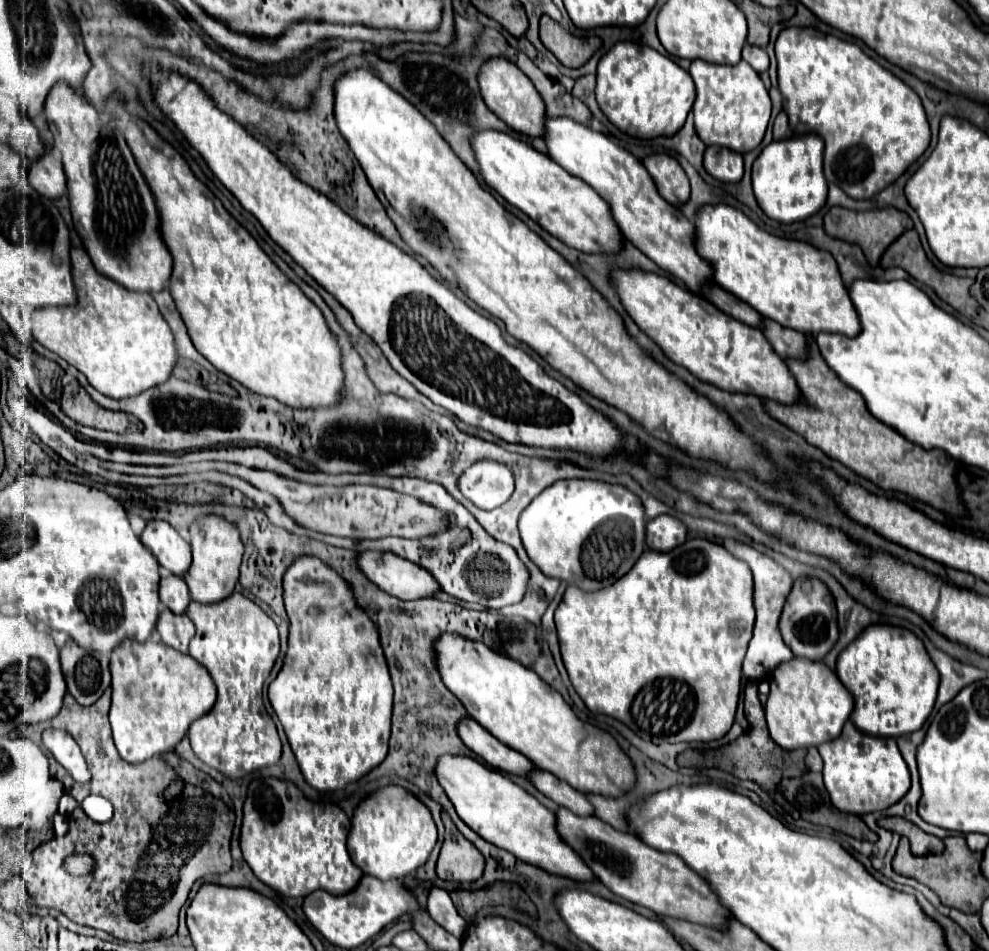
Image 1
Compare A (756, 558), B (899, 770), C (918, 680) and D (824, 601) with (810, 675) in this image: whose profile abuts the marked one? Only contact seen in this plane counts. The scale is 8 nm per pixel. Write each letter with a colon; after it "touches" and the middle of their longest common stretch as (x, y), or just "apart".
A: touches (779, 665)
B: touches (835, 737)
C: touches (848, 691)
D: touches (808, 660)

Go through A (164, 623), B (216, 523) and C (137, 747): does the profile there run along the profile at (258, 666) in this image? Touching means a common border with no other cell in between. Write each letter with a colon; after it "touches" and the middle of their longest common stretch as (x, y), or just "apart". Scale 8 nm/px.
A: touches (195, 630)
B: touches (214, 604)
C: touches (215, 688)

